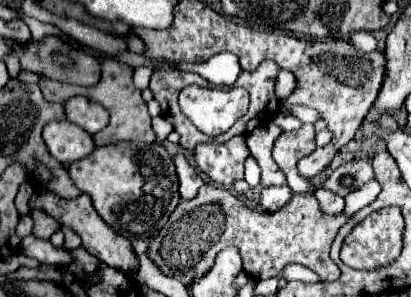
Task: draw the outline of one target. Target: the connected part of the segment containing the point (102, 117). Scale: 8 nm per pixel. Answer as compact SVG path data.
M77 96L77 98L69 100L69 104L65 104L65 114L67 114L67 120L81 126L89 134L97 134L109 122L109 112L105 108L101 108L99 104L93 104L91 100L85 100L81 96Z

